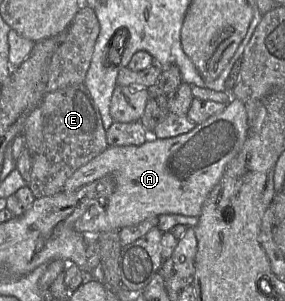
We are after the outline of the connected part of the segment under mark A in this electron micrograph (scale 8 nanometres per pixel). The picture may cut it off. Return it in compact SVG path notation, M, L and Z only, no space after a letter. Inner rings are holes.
M233 98L225 109L197 124L191 131L170 138L148 139L140 146L109 146L102 153L79 167L65 182L63 191L72 192L104 176L115 178L115 191L106 205L93 205L75 223L75 230L85 236L136 225L150 217L178 214L199 217L212 189L219 183L230 161L240 152L249 133L249 121L243 102Z

